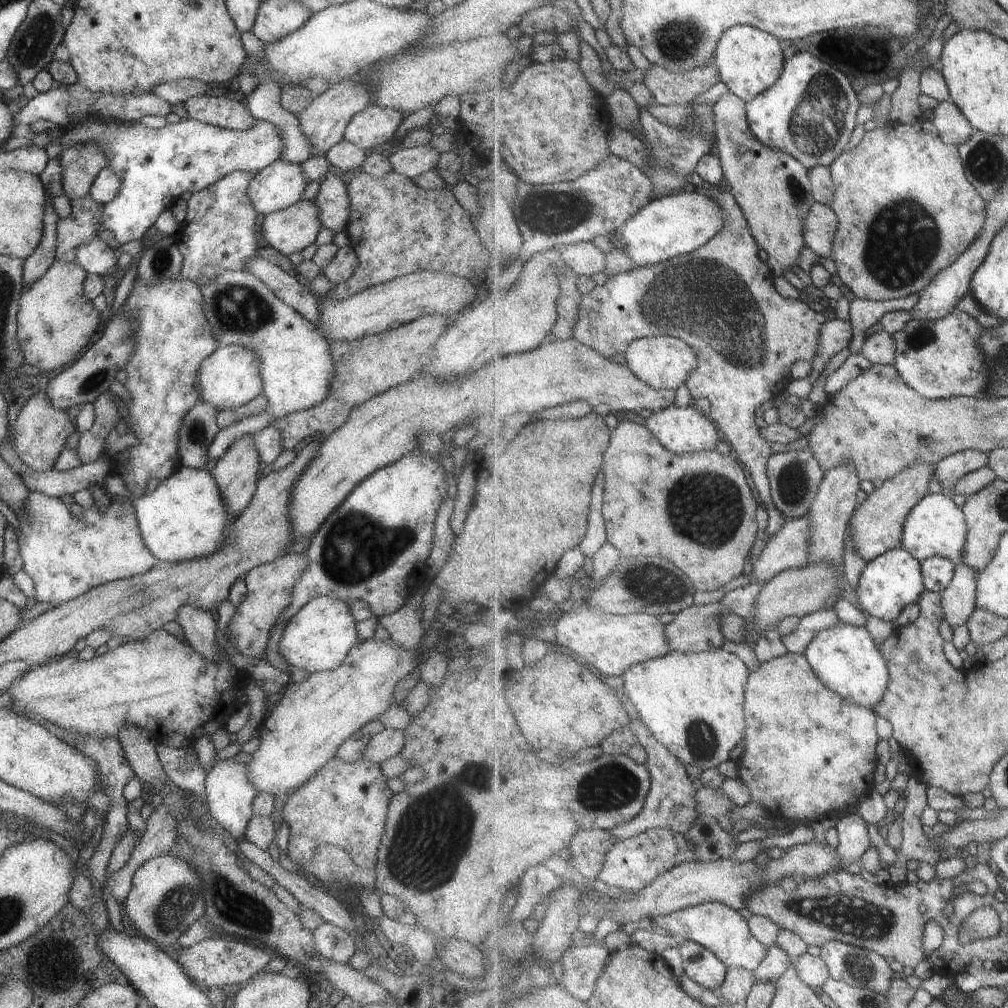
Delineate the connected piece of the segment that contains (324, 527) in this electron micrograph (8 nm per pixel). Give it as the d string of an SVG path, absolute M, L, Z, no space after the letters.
M411 451L410 453L405 453L403 456L400 456L395 462L374 470L360 483L357 483L353 487L353 490L349 491L345 500L343 500L343 502L341 502L341 504L339 504L339 506L337 506L337 508L335 508L335 510L333 510L333 512L331 512L331 514L329 514L329 516L318 526L318 529L311 534L309 546L304 552L306 556L306 567L304 568L303 574L294 582L292 593L290 594L290 603L280 612L276 624L290 619L306 602L309 602L309 599L319 595L325 595L332 599L339 599L346 602L350 602L353 599L361 599L362 601L367 602L370 606L370 611L376 618L399 610L399 608L404 605L405 599L411 593L412 589L417 587L419 578L409 578L409 572L415 574L417 564L426 560L427 555L430 553L436 510L445 498L447 498L445 474L437 457L423 454L418 451Z

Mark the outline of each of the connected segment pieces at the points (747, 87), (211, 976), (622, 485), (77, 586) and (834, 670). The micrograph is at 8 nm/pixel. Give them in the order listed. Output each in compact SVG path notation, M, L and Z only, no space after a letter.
M739 25L728 30L721 39L714 60L724 82L746 103L775 86L786 67L780 39L767 31L749 25Z
M221 934L217 937L209 936L185 948L179 948L175 962L179 963L181 970L191 982L196 980L200 986L206 988L210 986L223 988L231 984L245 983L249 978L261 972L264 965L274 956L275 954L267 948L251 947L247 943L230 940Z
M621 419L617 428L612 431L612 438L608 448L608 452L604 454L604 468L602 472L605 475L605 502L603 503L603 516L605 519L606 531L608 534L608 541L618 548L622 557L661 557L676 564L681 570L685 571L685 574L689 575L689 578L693 581L693 584L697 587L697 590L707 592L710 590L717 590L717 588L723 588L727 586L731 580L735 580L743 573L747 573L749 568L749 552L753 550L753 544L755 544L755 538L757 538L757 532L759 532L759 524L755 520L755 512L759 508L759 502L755 500L755 494L751 492L751 486L747 482L747 476L745 476L745 470L743 466L735 460L735 458L723 456L717 451L703 451L693 454L677 454L665 448L660 440L643 424L637 424L631 420Z
M30 491L16 518L21 528L21 537L18 541L18 553L22 558L21 570L33 579L34 596L32 600L39 604L51 604L56 607L58 604L83 594L91 587L108 584L117 579L142 575L151 567L160 564L142 543L136 523L136 514L129 499L115 496L115 498L111 498L110 505L105 512L98 511L94 505L85 509L76 520L59 498Z
M841 624L821 631L804 652L816 675L831 690L857 704L873 709L883 701L888 690L890 670L880 647L871 640L864 627Z

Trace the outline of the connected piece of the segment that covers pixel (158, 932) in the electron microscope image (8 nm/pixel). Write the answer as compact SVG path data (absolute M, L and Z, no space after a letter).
M170 851L154 856L137 867L122 908L134 933L163 947L176 942L192 922L203 917L203 891L201 879L192 866Z

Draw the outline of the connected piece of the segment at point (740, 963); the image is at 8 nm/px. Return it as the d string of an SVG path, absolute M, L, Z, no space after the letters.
M711 901L687 907L667 916L649 918L652 924L668 930L681 942L693 941L713 951L729 968L741 967L755 972L768 956L768 947L759 942L752 933L752 927L737 909L722 902Z

